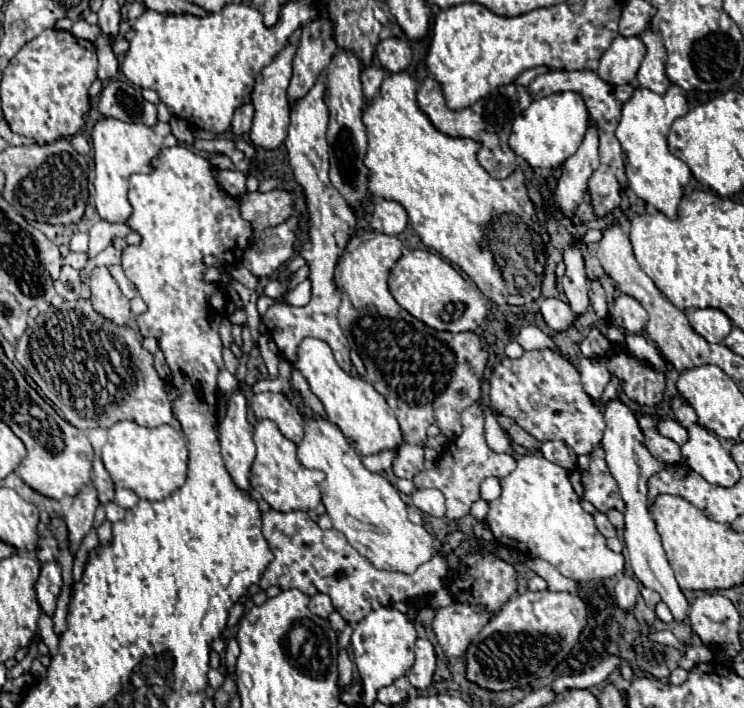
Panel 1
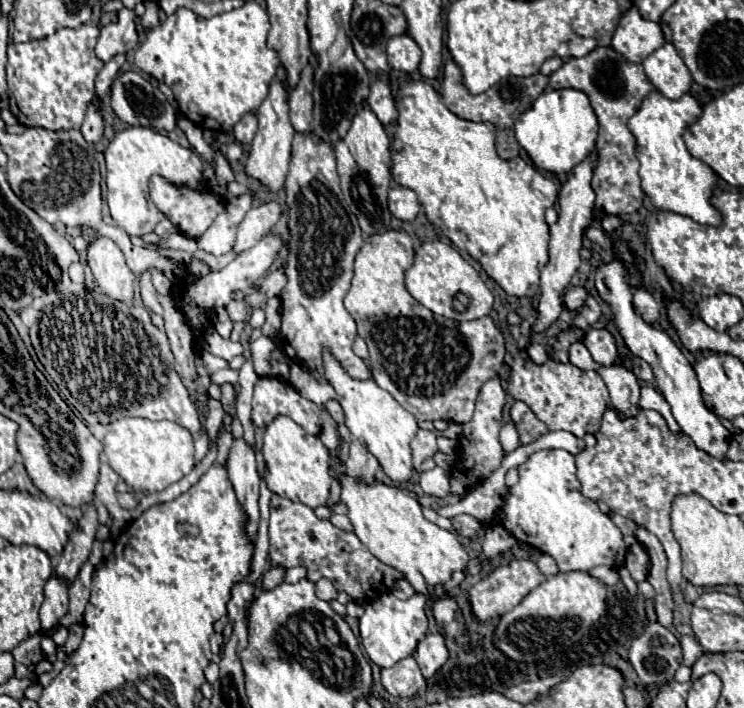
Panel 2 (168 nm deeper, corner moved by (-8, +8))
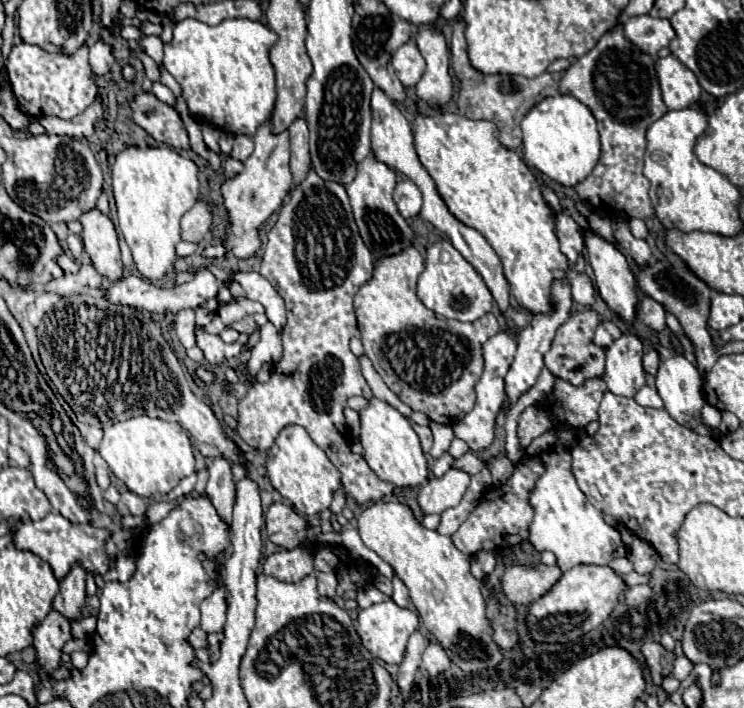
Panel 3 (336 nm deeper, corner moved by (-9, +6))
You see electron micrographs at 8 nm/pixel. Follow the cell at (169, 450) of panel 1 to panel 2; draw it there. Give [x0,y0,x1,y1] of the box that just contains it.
[103,418,195,492]

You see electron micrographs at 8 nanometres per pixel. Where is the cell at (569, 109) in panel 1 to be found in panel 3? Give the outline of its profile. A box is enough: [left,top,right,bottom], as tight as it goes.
[522,94,600,186]

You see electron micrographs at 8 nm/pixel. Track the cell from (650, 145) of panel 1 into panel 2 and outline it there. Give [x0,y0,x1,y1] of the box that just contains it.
[627,90,721,226]

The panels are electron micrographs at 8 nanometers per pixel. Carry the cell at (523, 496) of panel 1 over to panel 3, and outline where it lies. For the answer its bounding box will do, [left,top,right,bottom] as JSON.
[530,446,626,572]

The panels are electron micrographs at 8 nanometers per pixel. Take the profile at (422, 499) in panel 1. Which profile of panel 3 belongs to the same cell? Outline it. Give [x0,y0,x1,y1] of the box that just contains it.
[432,452,454,476]

